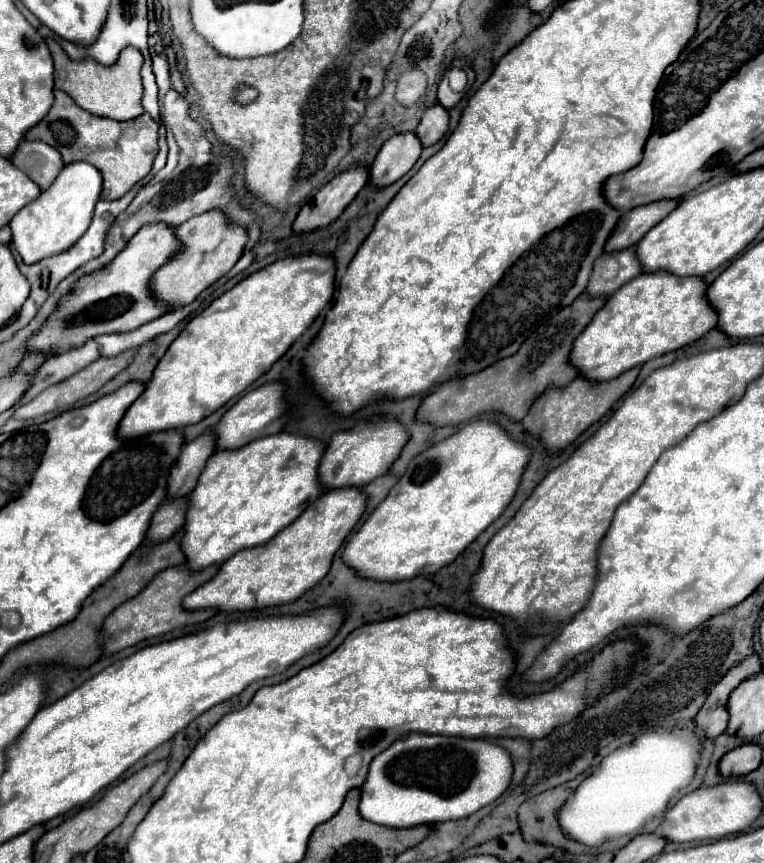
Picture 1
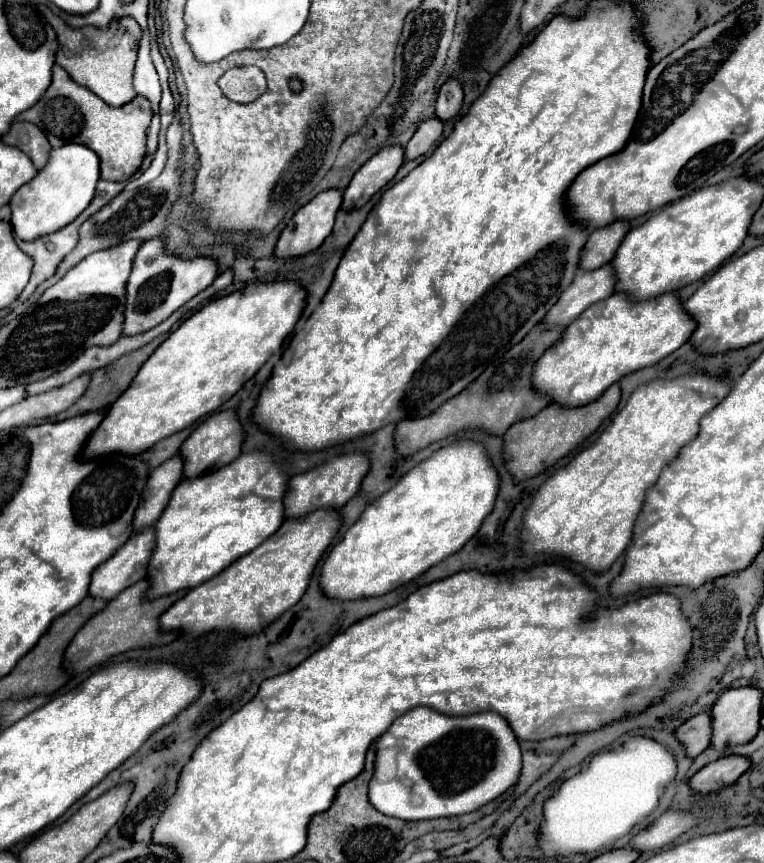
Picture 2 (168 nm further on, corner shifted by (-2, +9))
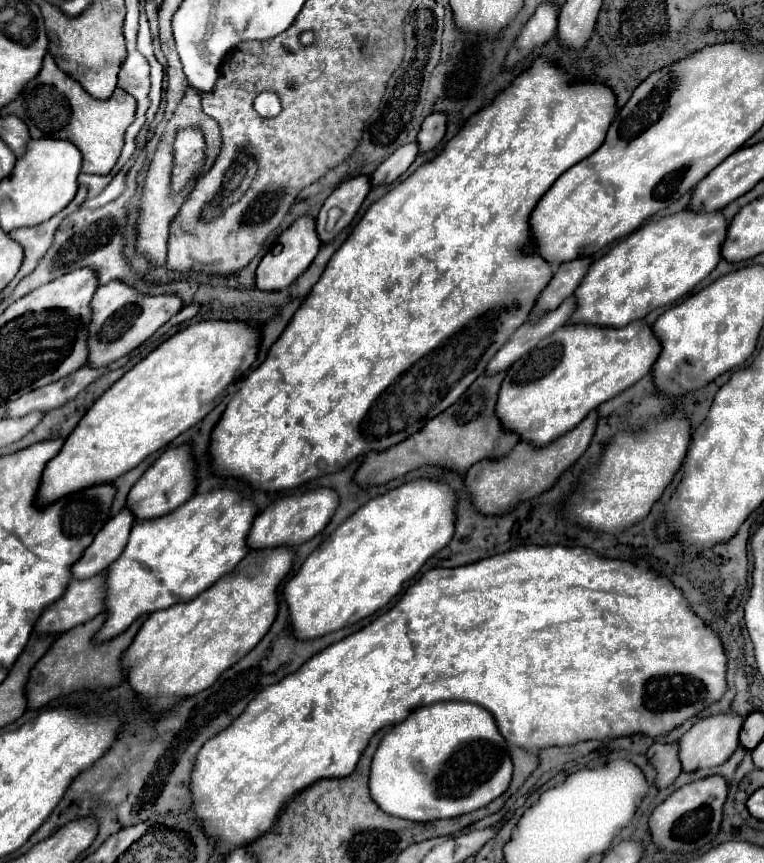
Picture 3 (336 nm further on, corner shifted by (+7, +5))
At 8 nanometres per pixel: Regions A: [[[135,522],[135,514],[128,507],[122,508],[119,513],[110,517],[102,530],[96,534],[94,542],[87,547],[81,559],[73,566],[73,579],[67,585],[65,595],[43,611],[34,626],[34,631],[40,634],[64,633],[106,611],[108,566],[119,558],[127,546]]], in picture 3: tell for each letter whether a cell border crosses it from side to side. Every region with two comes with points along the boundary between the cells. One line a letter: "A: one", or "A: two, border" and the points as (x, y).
A: two, border (107, 569), (102, 569), (88, 577), (73, 579)

